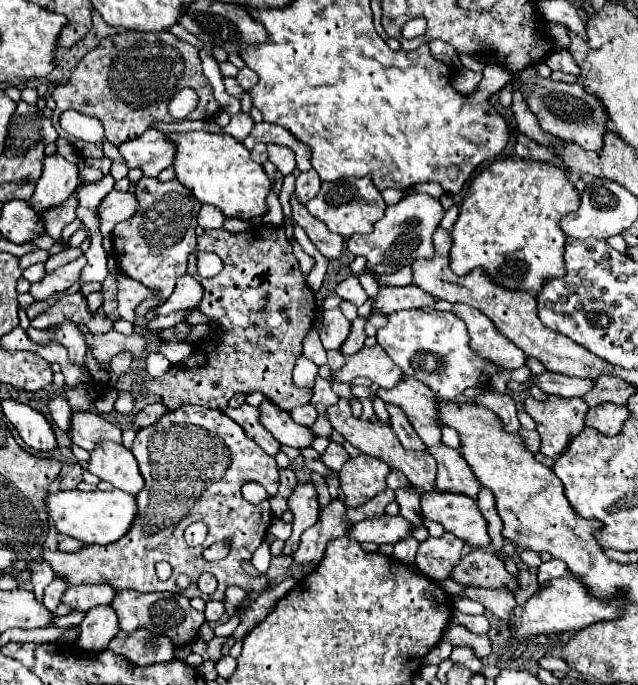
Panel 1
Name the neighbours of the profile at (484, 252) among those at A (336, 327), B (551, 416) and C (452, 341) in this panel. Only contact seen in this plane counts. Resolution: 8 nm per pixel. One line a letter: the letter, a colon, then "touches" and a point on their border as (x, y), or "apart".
A: apart
B: apart
C: apart

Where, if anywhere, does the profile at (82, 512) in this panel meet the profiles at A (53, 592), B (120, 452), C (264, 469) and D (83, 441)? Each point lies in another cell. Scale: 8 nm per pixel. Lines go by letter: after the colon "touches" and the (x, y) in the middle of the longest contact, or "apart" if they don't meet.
A: apart
B: touches (124, 491)
C: touches (126, 533)
D: apart

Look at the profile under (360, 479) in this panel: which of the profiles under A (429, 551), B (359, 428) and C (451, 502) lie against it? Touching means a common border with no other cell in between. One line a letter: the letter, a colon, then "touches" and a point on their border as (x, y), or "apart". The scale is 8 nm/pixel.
A: apart
B: touches (378, 458)
C: apart

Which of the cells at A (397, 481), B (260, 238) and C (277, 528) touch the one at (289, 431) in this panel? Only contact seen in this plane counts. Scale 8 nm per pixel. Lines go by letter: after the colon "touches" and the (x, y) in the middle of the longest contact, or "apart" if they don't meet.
A: apart
B: touches (278, 405)
C: apart

